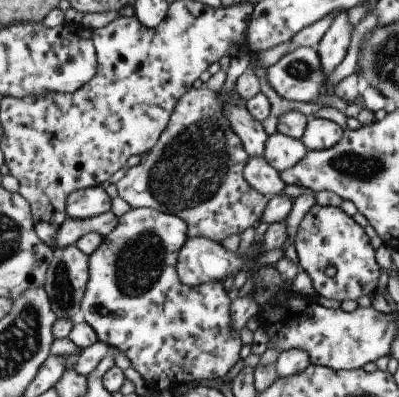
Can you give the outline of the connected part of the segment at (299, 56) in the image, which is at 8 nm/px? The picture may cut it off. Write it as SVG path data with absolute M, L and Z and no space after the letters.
M309 47L287 52L264 71L264 76L268 86L287 101L307 103L321 94L320 61Z

